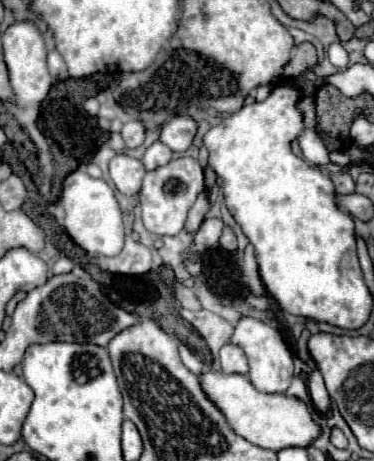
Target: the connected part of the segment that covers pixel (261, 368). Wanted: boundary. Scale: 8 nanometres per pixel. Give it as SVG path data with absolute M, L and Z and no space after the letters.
M242 316L234 328L230 342L244 350L248 364L250 364L248 378L260 392L286 392L286 388L290 386L292 376L294 376L294 360L292 360L292 354L284 342L282 334L276 328L272 328L270 324L266 324L258 318Z

